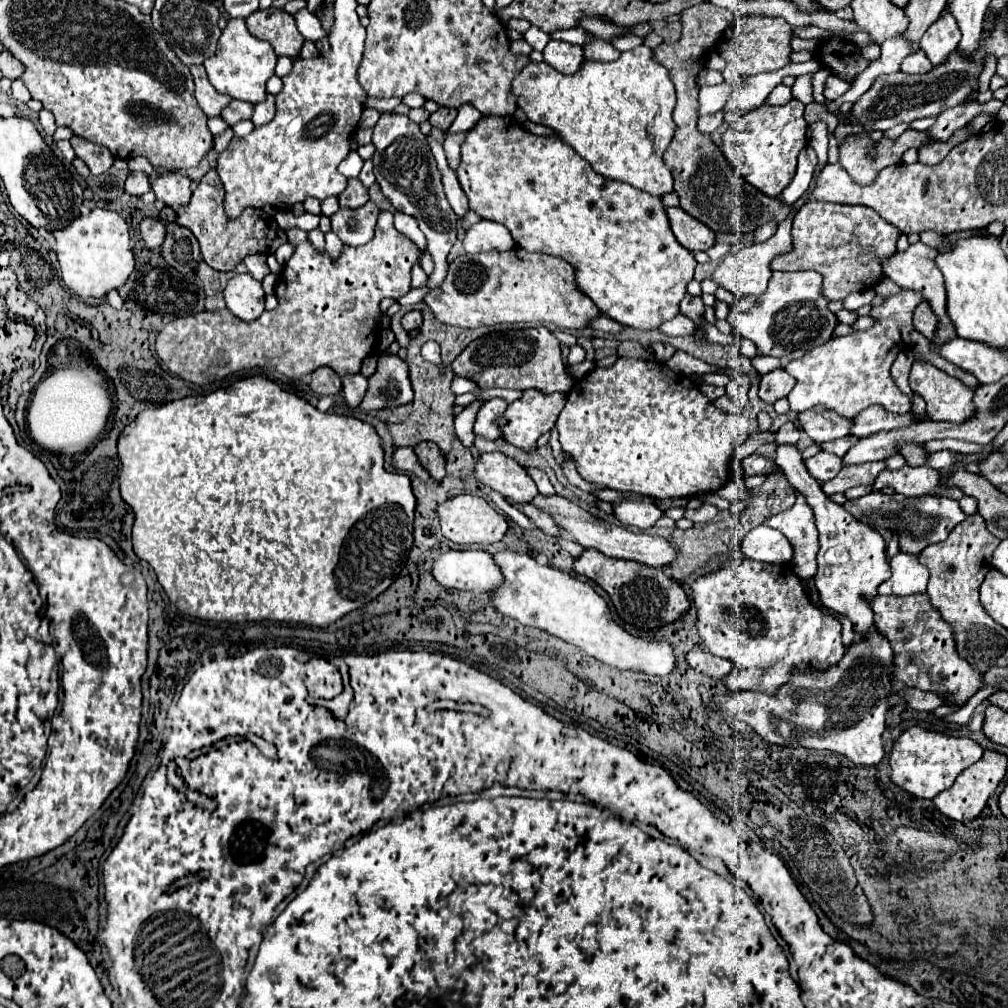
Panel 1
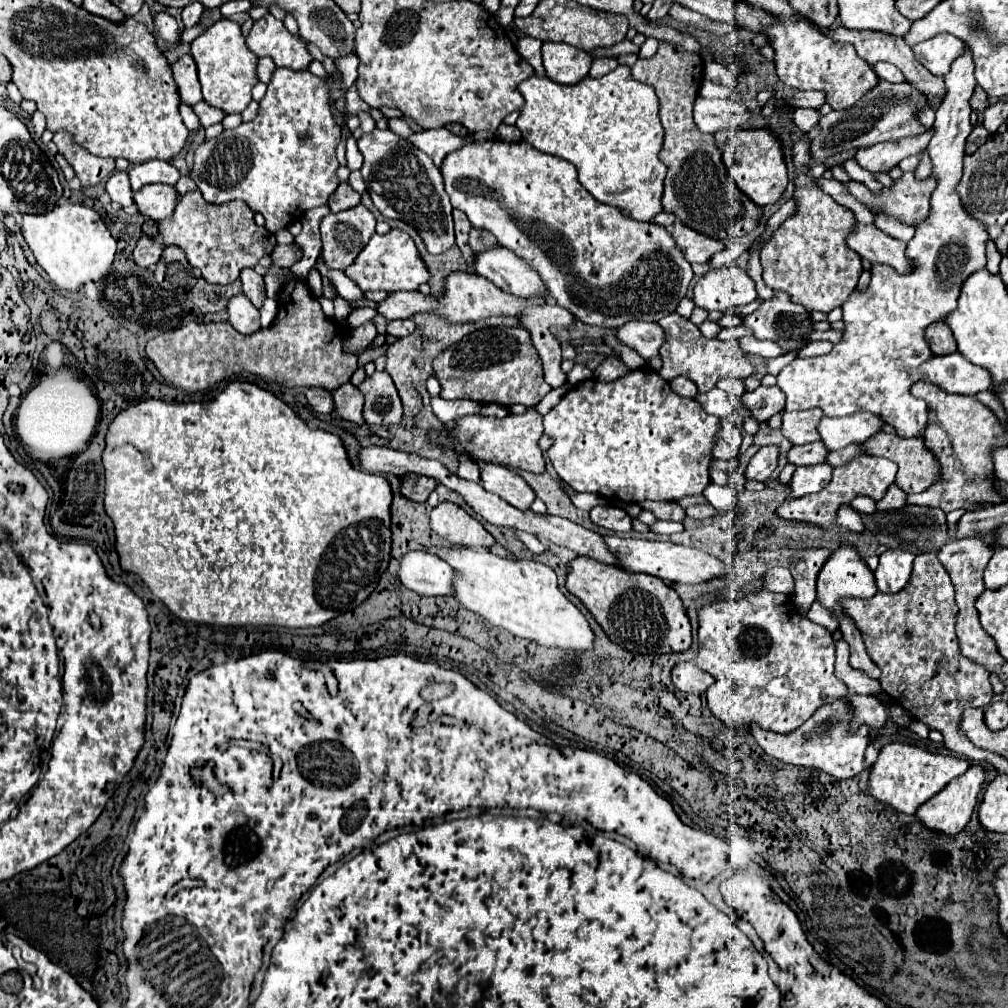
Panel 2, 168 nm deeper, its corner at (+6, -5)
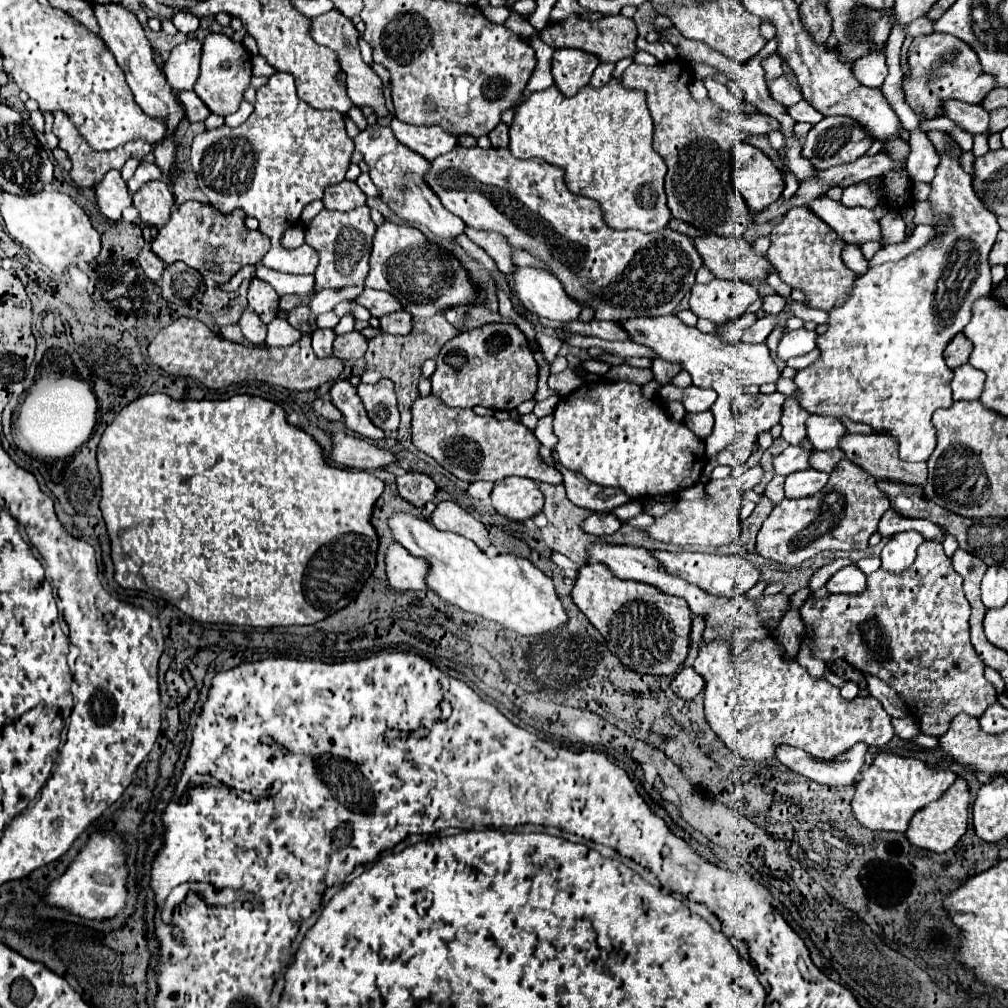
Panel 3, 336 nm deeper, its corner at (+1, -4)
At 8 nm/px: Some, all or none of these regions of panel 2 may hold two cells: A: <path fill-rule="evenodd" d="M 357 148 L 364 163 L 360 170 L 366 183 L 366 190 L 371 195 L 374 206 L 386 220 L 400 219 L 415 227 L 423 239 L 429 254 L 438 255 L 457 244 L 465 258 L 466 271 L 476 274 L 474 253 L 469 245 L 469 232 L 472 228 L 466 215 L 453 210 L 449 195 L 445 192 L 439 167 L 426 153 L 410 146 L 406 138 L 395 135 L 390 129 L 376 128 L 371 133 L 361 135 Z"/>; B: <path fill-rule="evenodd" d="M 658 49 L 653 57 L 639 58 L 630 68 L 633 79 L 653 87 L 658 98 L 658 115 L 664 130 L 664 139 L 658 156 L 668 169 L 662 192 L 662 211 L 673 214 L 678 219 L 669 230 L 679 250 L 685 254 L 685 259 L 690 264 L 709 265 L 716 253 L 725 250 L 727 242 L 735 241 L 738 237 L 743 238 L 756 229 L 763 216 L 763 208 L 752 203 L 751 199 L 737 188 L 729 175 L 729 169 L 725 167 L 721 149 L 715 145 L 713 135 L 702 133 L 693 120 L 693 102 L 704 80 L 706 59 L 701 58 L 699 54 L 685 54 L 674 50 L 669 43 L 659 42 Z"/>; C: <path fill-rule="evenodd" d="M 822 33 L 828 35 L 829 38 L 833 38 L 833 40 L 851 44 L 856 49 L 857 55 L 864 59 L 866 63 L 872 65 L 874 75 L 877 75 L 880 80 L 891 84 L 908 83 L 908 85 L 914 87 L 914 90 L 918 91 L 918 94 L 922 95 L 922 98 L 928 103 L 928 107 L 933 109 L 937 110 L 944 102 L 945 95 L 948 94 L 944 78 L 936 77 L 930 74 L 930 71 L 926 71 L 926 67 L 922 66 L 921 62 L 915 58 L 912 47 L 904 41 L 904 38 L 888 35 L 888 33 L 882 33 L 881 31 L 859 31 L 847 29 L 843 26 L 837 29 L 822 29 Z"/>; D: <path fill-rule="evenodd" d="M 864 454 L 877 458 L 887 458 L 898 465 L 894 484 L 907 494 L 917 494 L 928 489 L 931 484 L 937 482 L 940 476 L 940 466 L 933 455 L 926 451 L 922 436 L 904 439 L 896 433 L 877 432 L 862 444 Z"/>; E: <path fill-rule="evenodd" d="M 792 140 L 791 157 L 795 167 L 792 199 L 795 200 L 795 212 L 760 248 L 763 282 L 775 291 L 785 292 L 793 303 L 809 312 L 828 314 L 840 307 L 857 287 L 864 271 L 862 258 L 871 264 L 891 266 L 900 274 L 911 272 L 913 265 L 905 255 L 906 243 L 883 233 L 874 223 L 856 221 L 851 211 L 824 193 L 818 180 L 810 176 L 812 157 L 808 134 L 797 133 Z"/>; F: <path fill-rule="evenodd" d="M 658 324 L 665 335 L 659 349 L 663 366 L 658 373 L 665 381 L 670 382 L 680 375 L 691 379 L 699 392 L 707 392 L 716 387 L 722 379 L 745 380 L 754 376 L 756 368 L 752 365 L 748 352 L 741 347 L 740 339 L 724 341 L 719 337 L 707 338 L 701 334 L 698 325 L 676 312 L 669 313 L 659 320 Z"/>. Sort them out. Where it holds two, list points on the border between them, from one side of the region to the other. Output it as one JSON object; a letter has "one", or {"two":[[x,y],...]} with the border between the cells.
{"A":{"two":[[452,209],[453,233],[456,243]]},"B":{"two":[[678,221],[683,222],[698,232],[713,238],[722,239],[726,243]]},"C":{"two":[[872,65],[877,61],[890,62],[904,77],[905,81]]},"D":"one","E":{"two":[[856,221],[845,236],[845,242],[861,258]]},"F":"one"}

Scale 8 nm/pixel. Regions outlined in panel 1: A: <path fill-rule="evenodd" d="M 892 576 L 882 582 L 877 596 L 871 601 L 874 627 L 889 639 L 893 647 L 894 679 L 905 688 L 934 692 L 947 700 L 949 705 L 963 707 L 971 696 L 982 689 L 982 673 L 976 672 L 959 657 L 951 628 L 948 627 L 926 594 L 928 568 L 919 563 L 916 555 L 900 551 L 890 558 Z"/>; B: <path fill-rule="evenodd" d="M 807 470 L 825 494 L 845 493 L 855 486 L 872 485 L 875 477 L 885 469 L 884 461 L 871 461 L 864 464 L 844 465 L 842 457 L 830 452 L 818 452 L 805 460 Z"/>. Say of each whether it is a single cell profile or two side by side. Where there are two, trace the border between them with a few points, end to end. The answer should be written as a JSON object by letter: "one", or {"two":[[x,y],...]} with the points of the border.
{"A":{"two":[[925,593],[901,595],[878,595]]},"B":{"two":[[843,464],[832,478],[820,483]]}}

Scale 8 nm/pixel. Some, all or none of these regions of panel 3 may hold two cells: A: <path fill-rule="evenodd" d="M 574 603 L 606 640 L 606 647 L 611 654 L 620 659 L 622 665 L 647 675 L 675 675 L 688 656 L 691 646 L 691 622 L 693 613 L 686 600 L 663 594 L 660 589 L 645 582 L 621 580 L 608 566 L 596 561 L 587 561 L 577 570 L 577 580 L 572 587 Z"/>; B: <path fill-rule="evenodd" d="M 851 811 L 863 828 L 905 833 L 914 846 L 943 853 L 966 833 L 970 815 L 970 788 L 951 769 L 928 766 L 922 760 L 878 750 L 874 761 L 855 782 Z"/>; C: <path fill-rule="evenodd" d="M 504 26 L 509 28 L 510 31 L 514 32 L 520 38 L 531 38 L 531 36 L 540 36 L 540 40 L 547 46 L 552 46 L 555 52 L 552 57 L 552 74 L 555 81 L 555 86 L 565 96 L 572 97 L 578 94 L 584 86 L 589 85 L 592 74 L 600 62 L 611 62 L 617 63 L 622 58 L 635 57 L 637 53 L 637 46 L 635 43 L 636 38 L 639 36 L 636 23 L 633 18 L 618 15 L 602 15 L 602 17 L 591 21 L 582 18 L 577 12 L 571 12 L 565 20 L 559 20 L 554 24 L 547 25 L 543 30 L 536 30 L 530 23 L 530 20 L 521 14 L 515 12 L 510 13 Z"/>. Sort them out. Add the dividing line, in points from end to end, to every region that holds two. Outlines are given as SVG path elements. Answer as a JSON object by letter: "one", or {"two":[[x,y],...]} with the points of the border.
{"A":"one","B":{"two":[[957,779],[939,797],[921,807],[911,817],[905,832]]},"C":{"two":[[555,49],[560,47],[577,47],[590,51],[601,61]]}}

